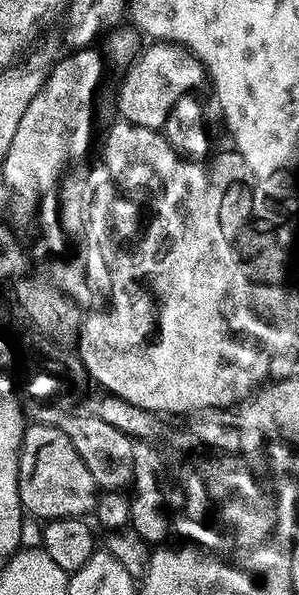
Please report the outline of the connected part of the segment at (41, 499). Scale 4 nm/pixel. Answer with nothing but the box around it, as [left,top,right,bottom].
[18,423,100,522]

